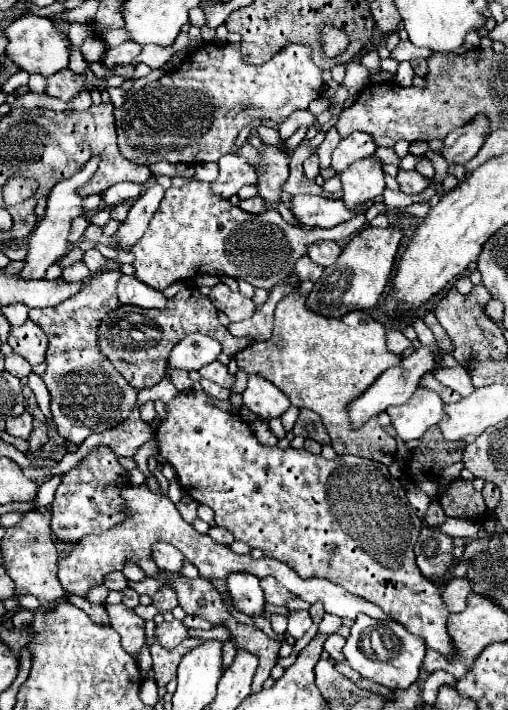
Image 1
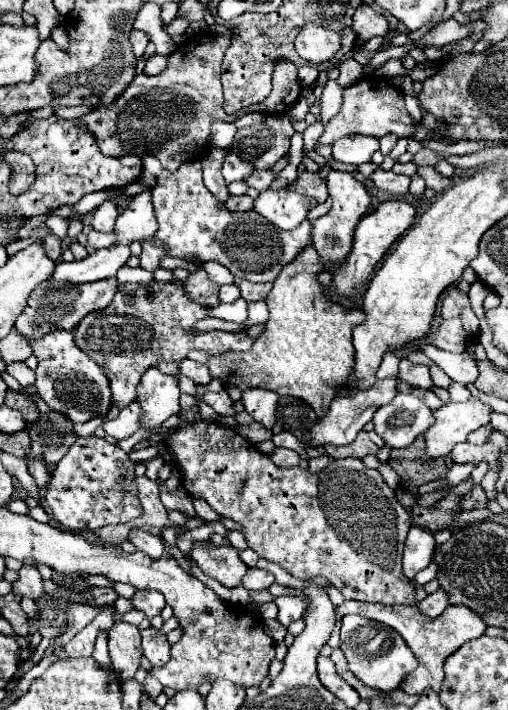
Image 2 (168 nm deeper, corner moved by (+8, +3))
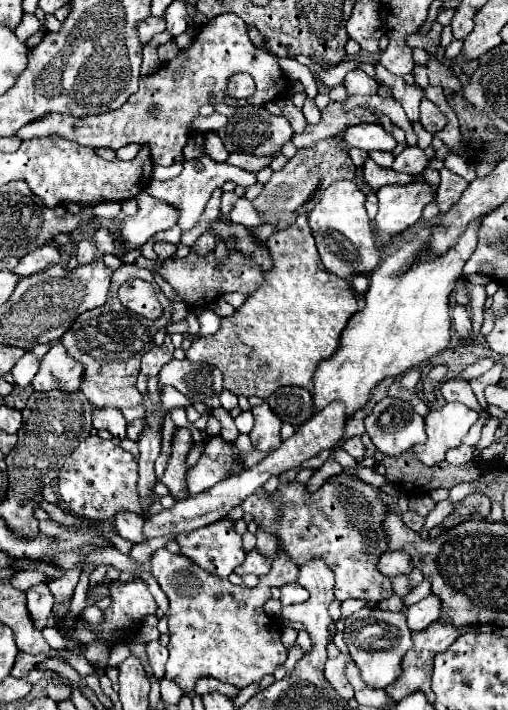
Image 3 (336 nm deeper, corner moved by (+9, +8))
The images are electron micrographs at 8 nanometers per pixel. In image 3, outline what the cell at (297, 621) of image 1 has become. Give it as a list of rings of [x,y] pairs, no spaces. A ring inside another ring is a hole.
[[[295,582],[295,584],[285,584],[285,586],[281,586],[281,604],[283,604],[283,606],[299,604],[299,602],[305,602],[307,598],[309,598],[307,590],[303,590],[303,586],[299,586],[297,582]]]

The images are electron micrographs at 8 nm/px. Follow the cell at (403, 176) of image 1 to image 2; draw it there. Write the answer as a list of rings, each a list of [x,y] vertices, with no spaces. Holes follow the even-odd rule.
[[[376,169],[370,177],[374,181],[374,185],[390,195],[406,195],[408,193],[408,185],[410,185],[410,177],[406,175],[396,175],[394,171],[384,171],[384,169]]]

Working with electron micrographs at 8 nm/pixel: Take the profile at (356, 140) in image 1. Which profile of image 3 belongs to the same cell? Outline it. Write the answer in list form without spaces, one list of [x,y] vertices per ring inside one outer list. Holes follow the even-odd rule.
[[[377,122],[349,126],[347,134],[345,134],[345,142],[349,146],[355,146],[355,148],[365,150],[365,152],[371,152],[371,150],[393,152],[397,146],[395,138],[389,132],[385,132],[383,126]]]

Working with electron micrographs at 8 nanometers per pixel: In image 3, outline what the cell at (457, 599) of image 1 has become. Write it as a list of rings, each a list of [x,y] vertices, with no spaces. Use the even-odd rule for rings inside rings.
[[[429,594],[421,602],[413,604],[407,608],[407,622],[411,632],[421,632],[425,630],[431,622],[435,622],[441,614],[441,602],[435,594]]]

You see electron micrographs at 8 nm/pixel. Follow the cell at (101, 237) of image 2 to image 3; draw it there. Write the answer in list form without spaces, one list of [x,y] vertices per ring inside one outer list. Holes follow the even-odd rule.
[[[81,240],[81,242],[77,244],[75,256],[77,256],[77,262],[79,262],[79,264],[89,264],[89,262],[93,260],[93,256],[95,256],[95,246],[93,246],[93,242]]]

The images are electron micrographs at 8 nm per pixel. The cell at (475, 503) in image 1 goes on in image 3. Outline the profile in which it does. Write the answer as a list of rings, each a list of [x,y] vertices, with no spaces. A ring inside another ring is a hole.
[[[405,512],[403,516],[401,516],[401,520],[403,520],[403,524],[407,526],[407,528],[411,528],[413,532],[417,532],[419,534],[419,530],[423,528],[423,522],[425,522],[425,518],[423,516],[419,516],[419,514],[415,514],[415,512]]]

